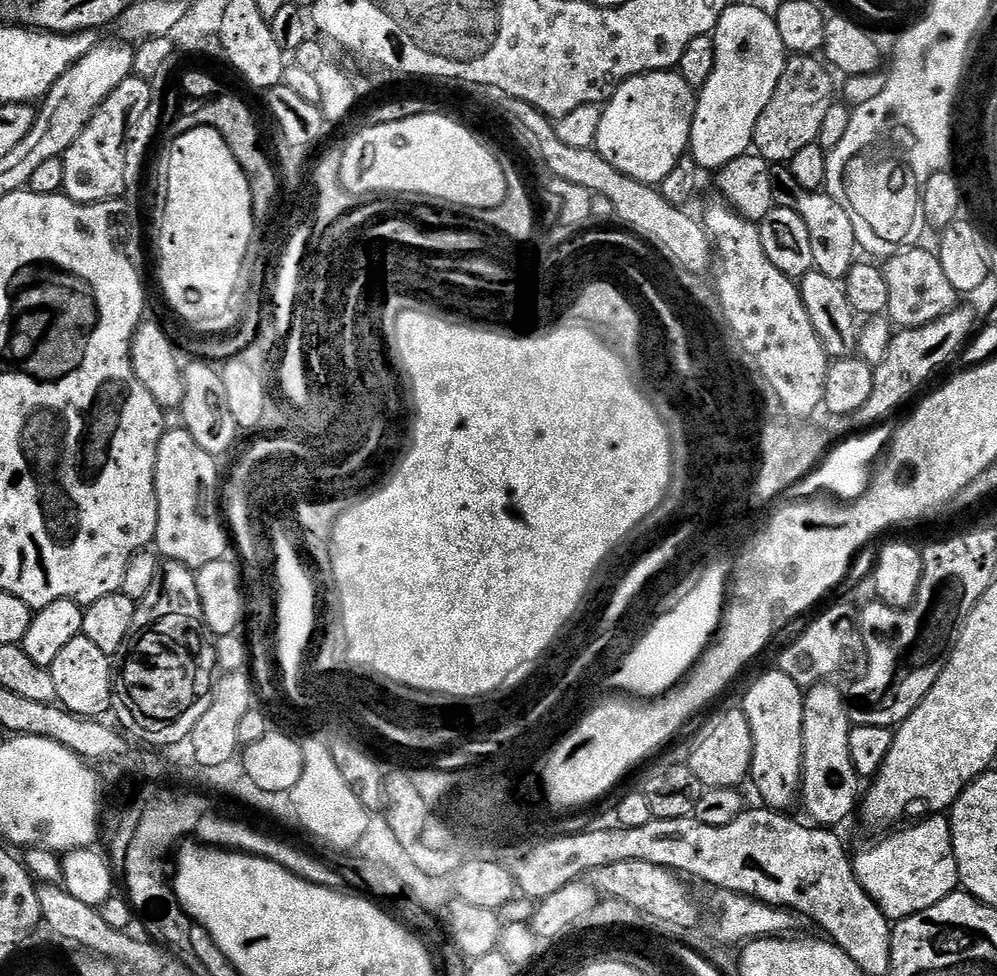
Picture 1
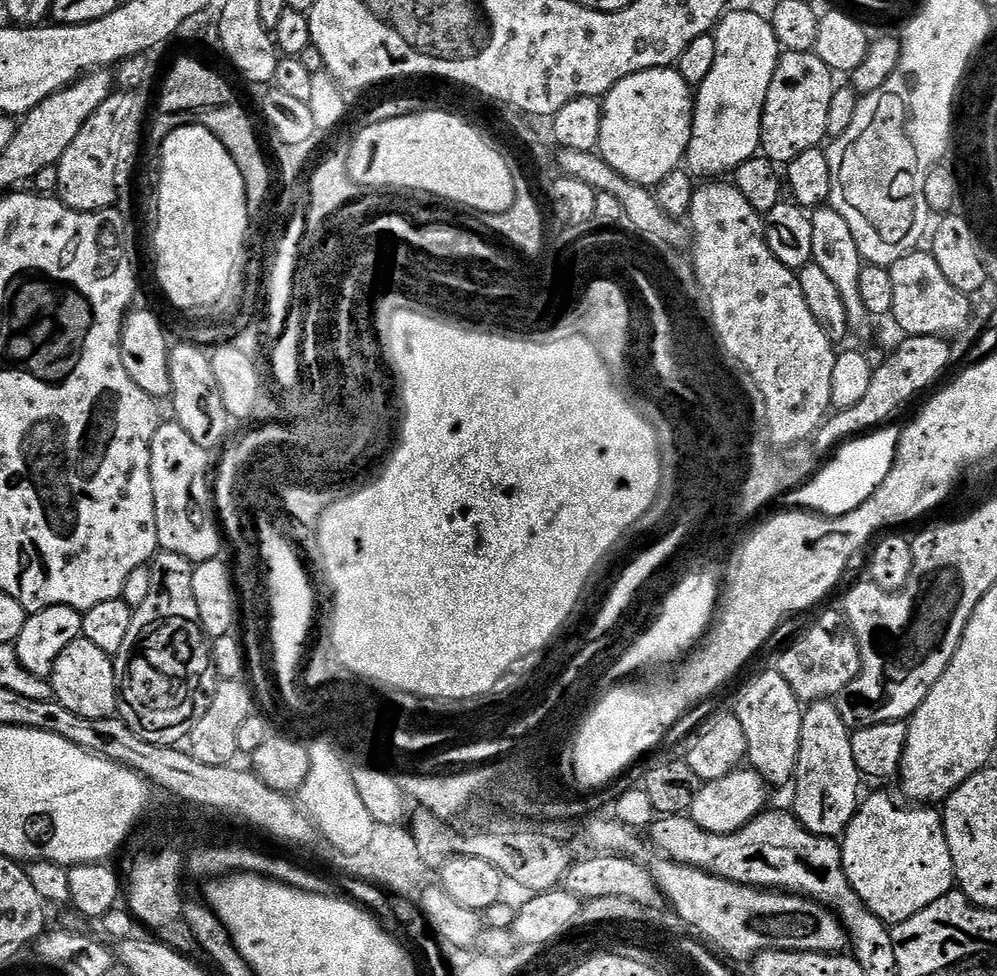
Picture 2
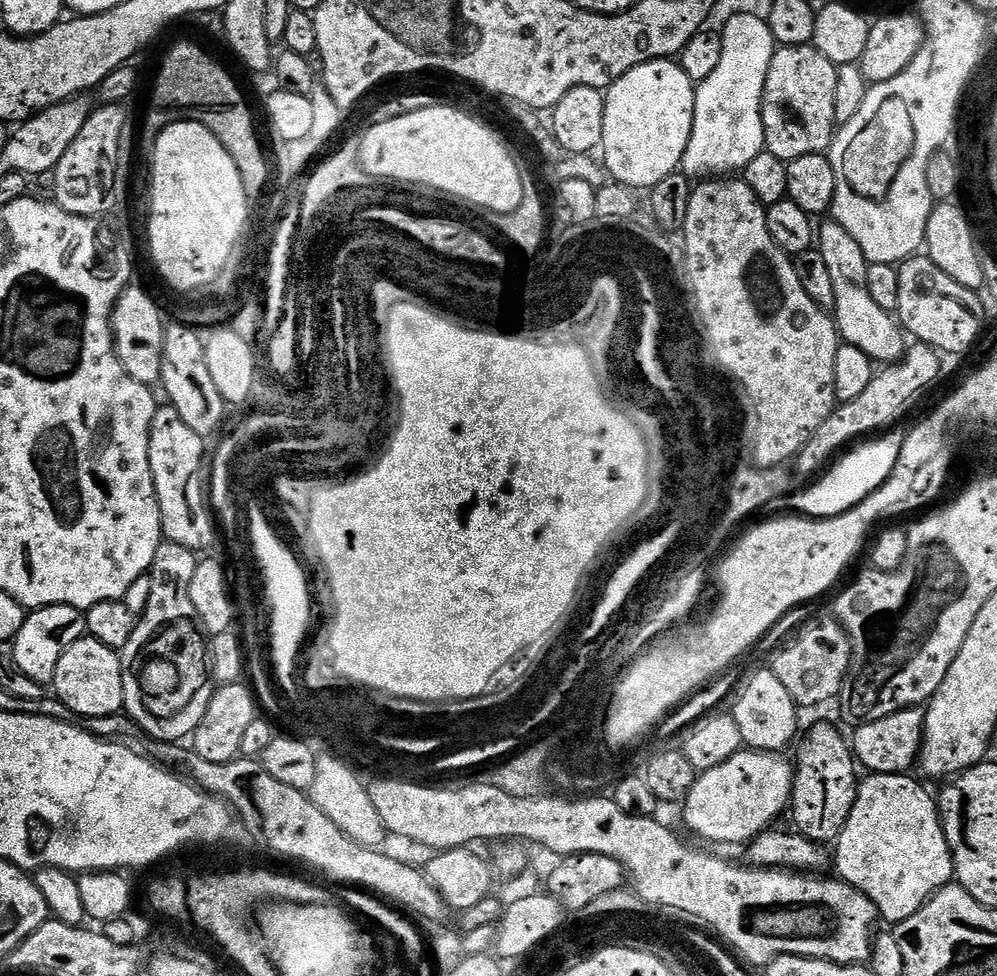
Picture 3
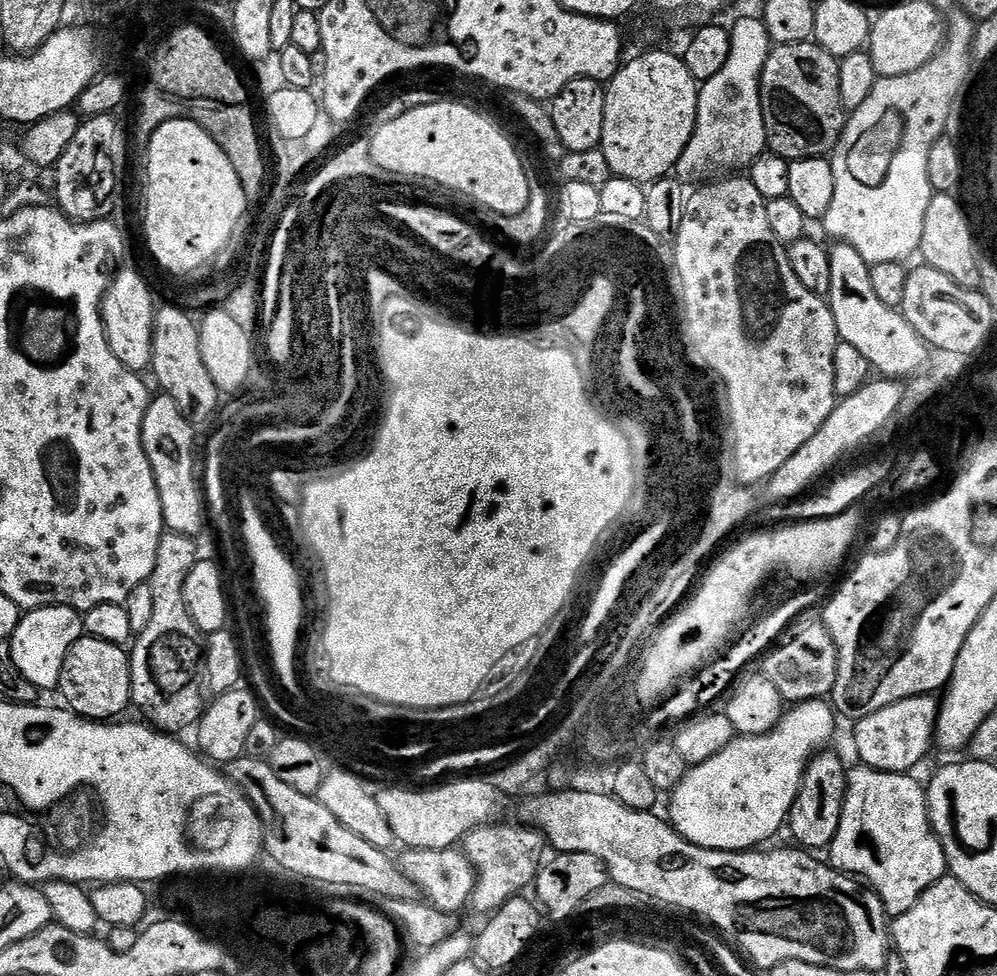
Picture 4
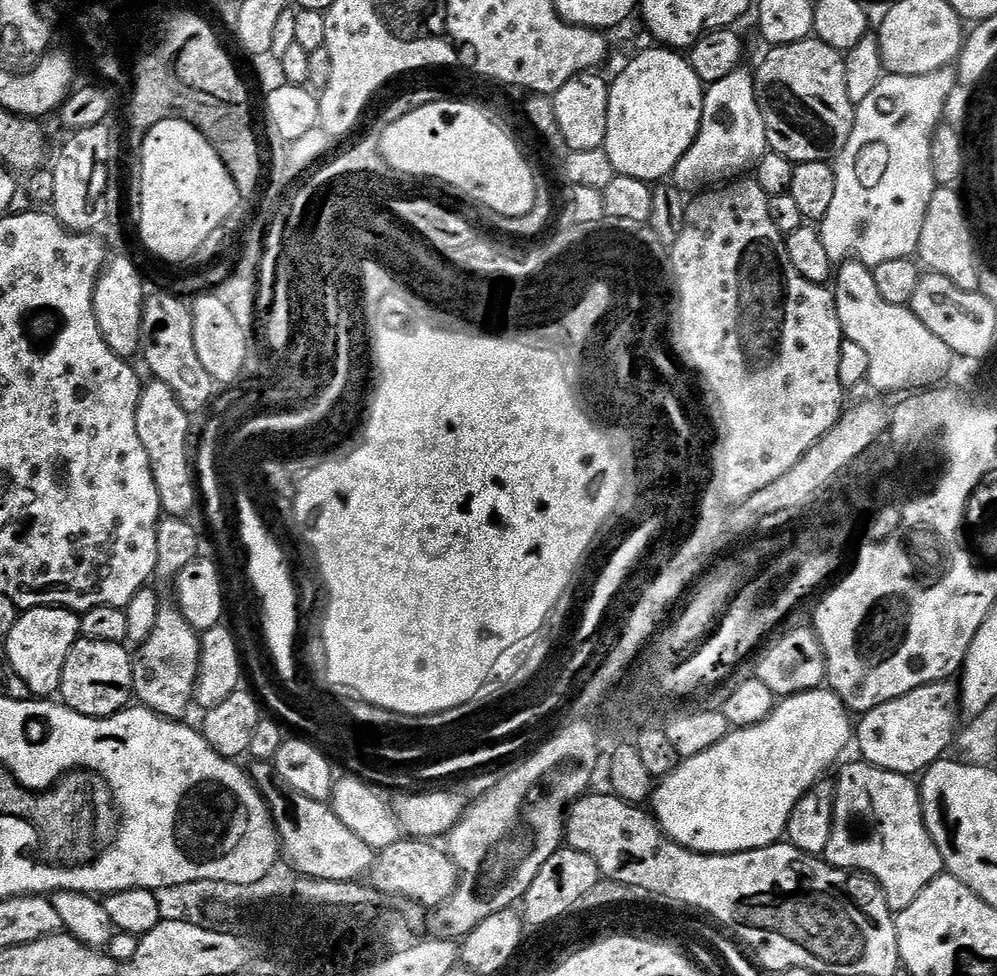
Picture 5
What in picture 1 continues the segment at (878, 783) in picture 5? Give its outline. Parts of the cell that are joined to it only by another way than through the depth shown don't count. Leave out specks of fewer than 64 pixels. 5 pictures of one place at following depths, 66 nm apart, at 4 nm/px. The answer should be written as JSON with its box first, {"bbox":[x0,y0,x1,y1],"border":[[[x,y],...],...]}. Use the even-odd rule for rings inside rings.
{"bbox":[852,814,960,922],"border":[[[933,814],[919,822],[912,822],[901,832],[895,832],[888,834],[893,836],[886,837],[881,844],[855,853],[852,861],[852,869],[862,890],[870,894],[882,914],[892,922],[930,910],[930,906],[957,891],[960,884],[952,845],[952,826],[947,815]]]}

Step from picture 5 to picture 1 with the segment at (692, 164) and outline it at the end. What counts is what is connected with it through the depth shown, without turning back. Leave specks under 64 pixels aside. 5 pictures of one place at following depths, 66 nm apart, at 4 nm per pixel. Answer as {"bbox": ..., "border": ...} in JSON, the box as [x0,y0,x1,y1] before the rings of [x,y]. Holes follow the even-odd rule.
{"bbox":[690,3,789,170],"border":[[[732,3],[716,23],[714,39],[714,71],[706,86],[699,89],[690,141],[690,155],[696,160],[700,170],[725,168],[753,147],[754,126],[758,126],[762,110],[766,110],[770,98],[774,98],[774,90],[778,90],[778,78],[782,78],[782,70],[788,65],[789,58],[782,42],[782,34],[778,34],[776,17],[764,14],[754,5]]]}

